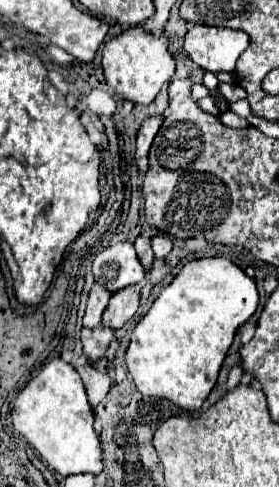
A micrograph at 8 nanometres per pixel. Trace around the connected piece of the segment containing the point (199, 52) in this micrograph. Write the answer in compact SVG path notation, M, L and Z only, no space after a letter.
M196 24L184 38L184 50L202 68L214 74L234 72L238 56L248 48L248 34L232 28Z

